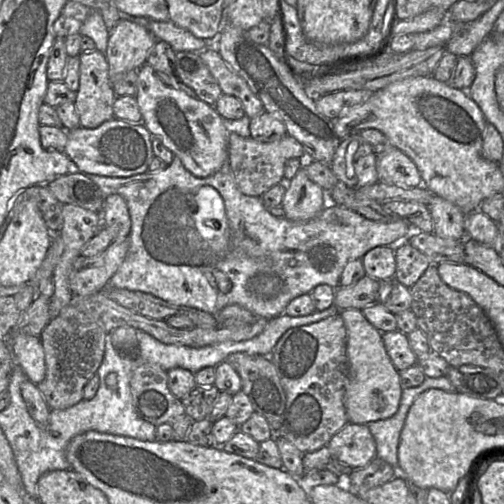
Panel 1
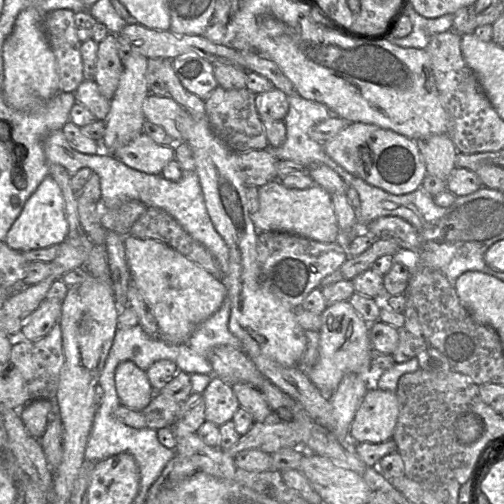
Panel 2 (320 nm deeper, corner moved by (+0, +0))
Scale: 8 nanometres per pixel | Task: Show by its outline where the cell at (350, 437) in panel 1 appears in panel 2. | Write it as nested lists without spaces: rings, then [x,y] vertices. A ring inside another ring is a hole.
[[[371,386],[359,405],[349,428],[353,443],[381,443],[392,438],[399,405],[396,392]]]

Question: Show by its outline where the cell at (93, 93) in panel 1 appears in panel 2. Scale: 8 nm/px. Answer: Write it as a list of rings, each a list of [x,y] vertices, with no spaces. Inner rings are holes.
[[[109,33],[98,44],[97,62],[94,81],[100,93],[111,100],[117,90],[120,77],[123,73],[123,62],[118,54],[117,37]]]

